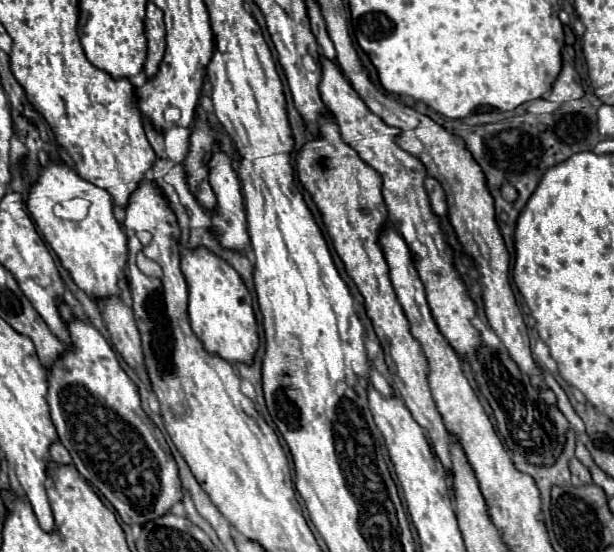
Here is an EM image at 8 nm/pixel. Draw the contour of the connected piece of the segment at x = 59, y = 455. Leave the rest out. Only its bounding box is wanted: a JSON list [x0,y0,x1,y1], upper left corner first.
[51,441,71,465]

